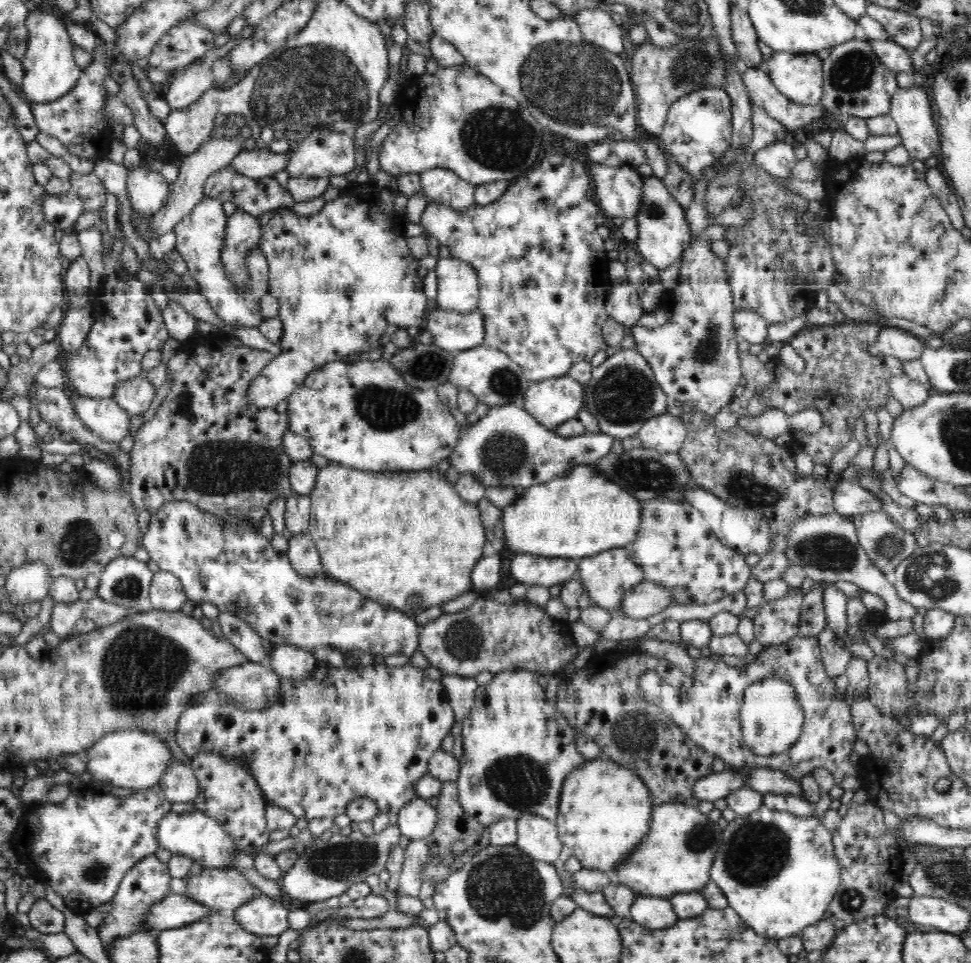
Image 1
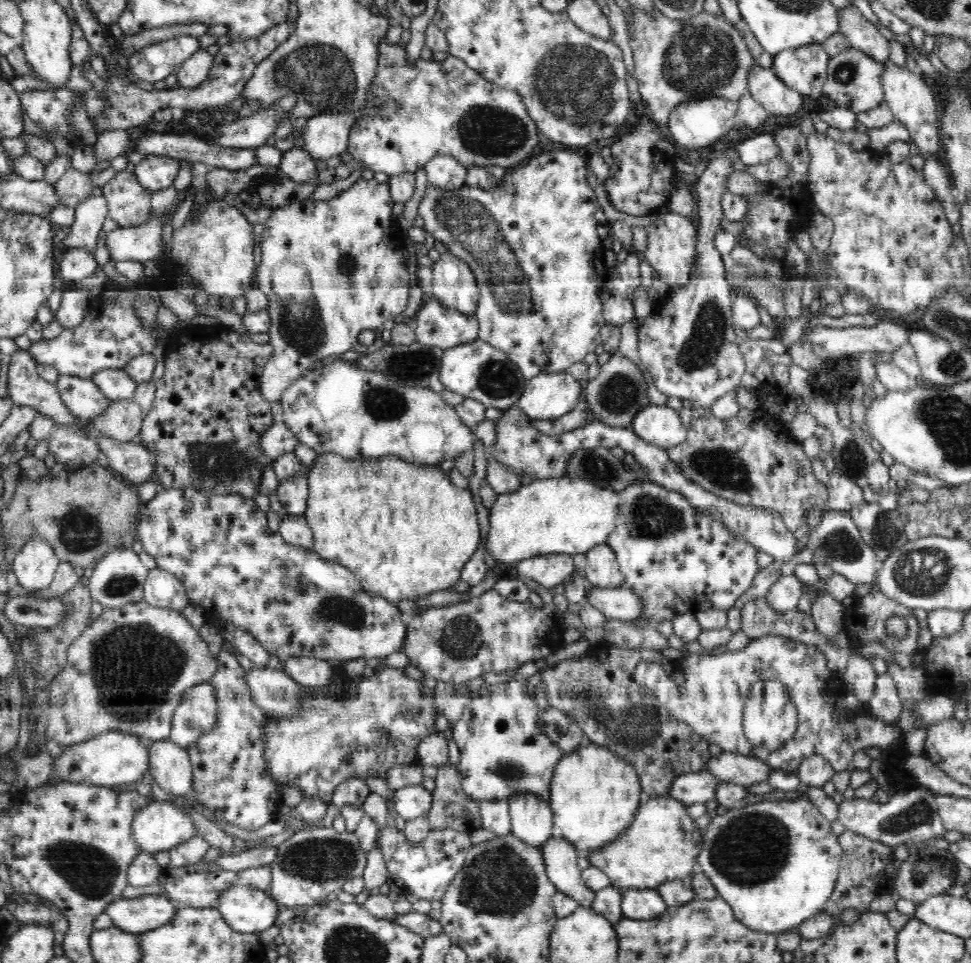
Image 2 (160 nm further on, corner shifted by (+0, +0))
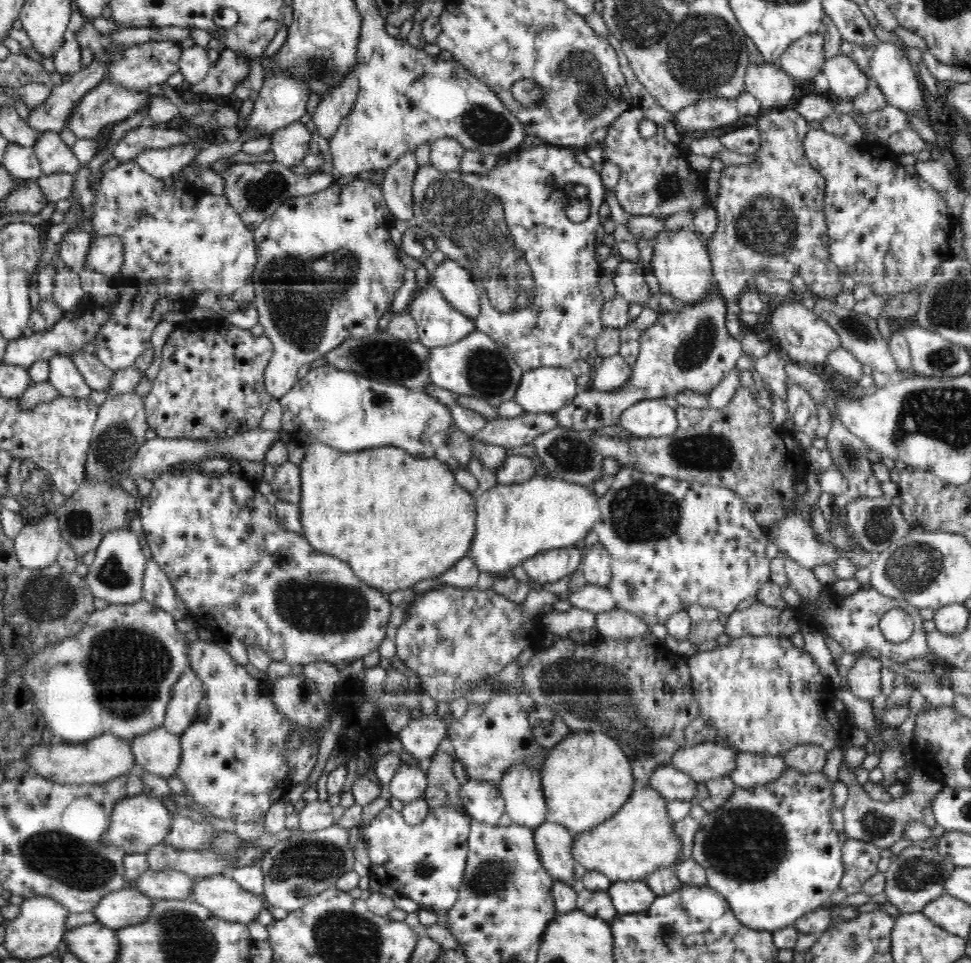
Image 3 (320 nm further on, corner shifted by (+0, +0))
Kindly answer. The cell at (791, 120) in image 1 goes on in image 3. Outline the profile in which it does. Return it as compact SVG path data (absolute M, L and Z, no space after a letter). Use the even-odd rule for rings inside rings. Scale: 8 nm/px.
M764 61L750 64L745 74L745 90L752 94L763 110L792 106L795 100L796 82L777 63Z

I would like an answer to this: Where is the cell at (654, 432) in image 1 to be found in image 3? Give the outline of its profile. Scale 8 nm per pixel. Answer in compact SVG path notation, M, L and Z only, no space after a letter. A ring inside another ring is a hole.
M665 397L646 399L629 406L619 416L618 426L640 438L671 436L678 430L675 410L668 407Z

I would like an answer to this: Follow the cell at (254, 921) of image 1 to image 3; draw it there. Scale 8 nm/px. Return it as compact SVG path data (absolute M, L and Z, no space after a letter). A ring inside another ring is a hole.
M225 874L196 879L190 899L210 910L216 917L247 926L250 922L256 922L256 918L260 916L262 910L269 908L262 894L252 894L250 891L244 890L232 876Z

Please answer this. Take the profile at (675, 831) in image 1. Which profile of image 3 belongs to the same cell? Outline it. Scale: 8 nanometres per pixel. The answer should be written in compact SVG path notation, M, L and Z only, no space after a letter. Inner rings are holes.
M635 780L632 794L614 818L594 826L594 829L574 834L574 861L588 871L604 873L612 882L642 881L662 867L675 866L682 860L682 843L674 837L672 828L676 822L668 818L666 804L668 800L662 798L658 791Z

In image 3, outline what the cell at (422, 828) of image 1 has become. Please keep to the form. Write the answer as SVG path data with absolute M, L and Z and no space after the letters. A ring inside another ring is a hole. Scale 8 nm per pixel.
M402 763L398 767L398 774L394 774L390 785L392 797L395 797L404 804L410 804L412 800L425 797L427 786L427 775L422 767L425 765L412 765Z

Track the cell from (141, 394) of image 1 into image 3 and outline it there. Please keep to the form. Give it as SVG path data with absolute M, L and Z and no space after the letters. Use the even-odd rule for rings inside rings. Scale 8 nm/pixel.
M79 350L74 353L71 360L90 388L105 391L112 384L114 371L108 369L94 353Z

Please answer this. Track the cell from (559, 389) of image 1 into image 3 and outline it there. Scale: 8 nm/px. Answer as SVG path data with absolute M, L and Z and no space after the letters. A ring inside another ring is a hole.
M538 368L524 372L515 401L526 413L552 413L576 396L577 377L569 368Z

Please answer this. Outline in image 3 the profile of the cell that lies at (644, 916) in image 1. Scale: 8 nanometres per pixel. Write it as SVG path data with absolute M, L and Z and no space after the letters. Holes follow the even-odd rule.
M616 881L607 893L618 914L640 914L646 912L657 894L642 881Z

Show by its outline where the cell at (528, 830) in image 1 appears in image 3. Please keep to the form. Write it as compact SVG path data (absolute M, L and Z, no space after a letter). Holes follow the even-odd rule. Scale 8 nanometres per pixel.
M516 761L502 776L500 795L504 797L505 812L514 824L532 832L546 822L548 806L541 782L541 771Z

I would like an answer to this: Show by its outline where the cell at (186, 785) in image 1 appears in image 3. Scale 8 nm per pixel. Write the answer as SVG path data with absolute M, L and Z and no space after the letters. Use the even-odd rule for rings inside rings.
M164 726L152 730L146 735L132 738L131 749L135 758L135 764L140 764L146 771L163 779L176 777L175 770L181 761L181 744L179 736L167 731Z

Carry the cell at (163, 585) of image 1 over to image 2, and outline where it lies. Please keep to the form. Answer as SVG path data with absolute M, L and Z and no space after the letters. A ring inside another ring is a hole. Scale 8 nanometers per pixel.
M158 566L149 570L143 591L143 600L150 606L178 612L188 606L189 598L182 582Z

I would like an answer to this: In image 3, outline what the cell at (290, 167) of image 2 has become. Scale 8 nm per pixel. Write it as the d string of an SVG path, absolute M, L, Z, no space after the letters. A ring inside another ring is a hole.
M302 121L276 129L268 137L275 160L287 167L302 164L302 159L309 152L310 131Z

